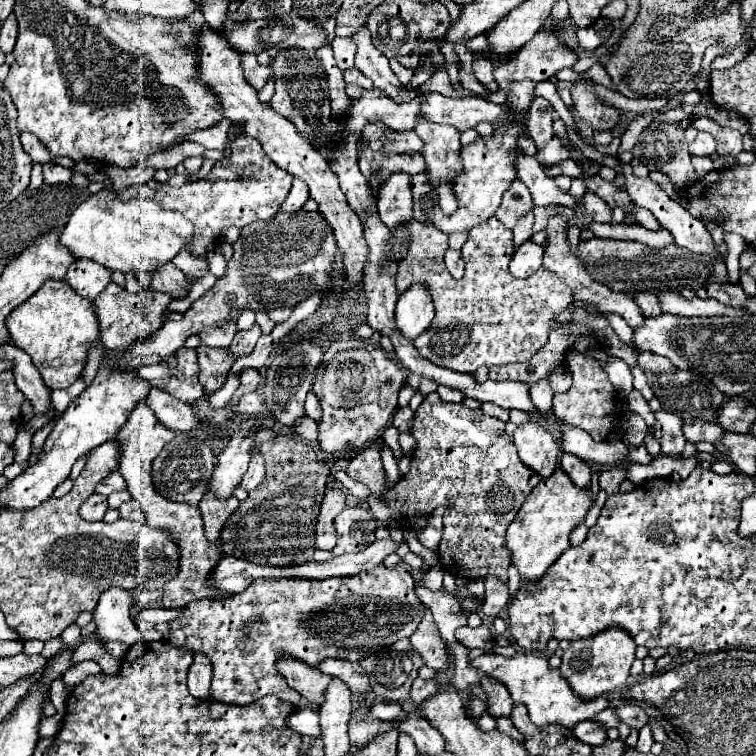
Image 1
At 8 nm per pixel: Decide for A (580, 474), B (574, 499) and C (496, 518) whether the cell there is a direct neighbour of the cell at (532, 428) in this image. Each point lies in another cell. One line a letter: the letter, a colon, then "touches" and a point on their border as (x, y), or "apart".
A: touches (558, 459)
B: touches (550, 474)
C: touches (522, 461)

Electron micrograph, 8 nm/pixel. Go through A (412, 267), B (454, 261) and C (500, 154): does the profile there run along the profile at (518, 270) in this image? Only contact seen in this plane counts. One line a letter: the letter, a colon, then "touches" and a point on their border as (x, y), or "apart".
A: touches (517, 277)
B: apart
C: apart

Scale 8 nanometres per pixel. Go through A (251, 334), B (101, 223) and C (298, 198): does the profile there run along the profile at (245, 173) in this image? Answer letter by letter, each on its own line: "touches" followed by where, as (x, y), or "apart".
A: apart
B: touches (164, 209)
C: touches (287, 195)

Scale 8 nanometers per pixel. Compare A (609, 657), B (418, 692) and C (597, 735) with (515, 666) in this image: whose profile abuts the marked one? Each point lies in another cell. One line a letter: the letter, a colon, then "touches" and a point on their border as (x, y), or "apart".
A: touches (576, 694)
B: apart
C: touches (582, 720)

